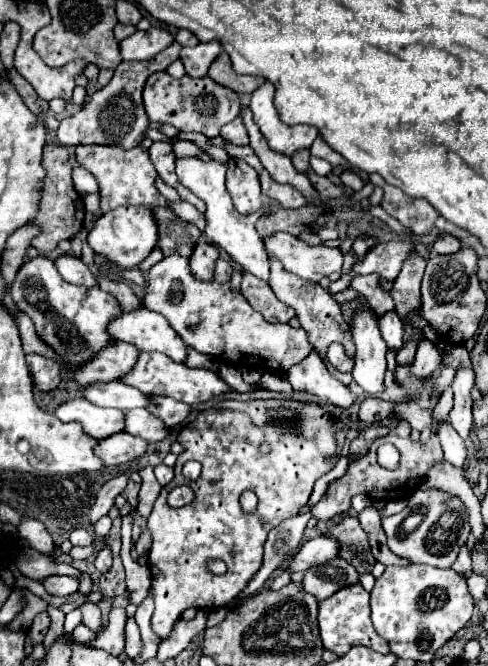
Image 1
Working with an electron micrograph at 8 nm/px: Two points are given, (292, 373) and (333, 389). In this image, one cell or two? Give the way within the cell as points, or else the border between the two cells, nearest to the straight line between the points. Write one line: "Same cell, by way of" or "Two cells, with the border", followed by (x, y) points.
Same cell, by way of (313, 385)

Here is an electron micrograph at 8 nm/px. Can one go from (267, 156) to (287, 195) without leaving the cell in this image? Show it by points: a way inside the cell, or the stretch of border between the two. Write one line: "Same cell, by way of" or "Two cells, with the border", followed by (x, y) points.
Two cells, with the border (263, 168), (269, 171), (270, 177), (275, 182), (291, 185), (311, 200)

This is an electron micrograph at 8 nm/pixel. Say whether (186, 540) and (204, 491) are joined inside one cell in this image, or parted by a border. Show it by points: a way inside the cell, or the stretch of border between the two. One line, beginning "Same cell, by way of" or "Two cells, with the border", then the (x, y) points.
Same cell, by way of (204, 535), (204, 517)

